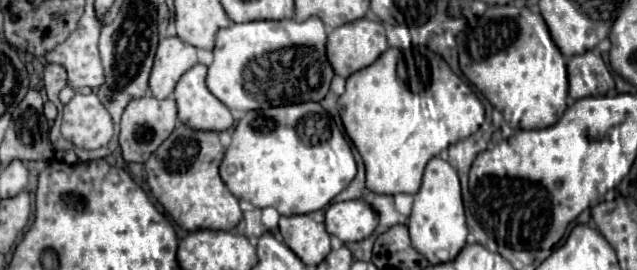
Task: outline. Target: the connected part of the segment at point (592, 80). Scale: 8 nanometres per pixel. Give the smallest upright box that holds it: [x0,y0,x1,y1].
[568,51,614,99]

